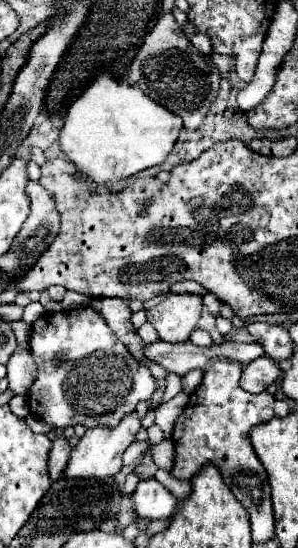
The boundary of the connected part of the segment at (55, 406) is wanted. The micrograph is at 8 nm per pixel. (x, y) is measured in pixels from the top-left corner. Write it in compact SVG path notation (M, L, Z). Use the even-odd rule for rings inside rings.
M78 307L60 313L46 313L32 325L30 333L30 347L32 357L38 365L38 377L28 393L30 413L38 415L52 427L68 427L68 425L84 425L86 429L92 427L112 427L120 423L122 417L130 415L132 409L144 399L150 399L156 391L156 379L152 377L150 369L136 359L128 359L130 353L126 345L112 333L106 321L92 309L92 307ZM54 357L64 357L62 365L54 365Z

